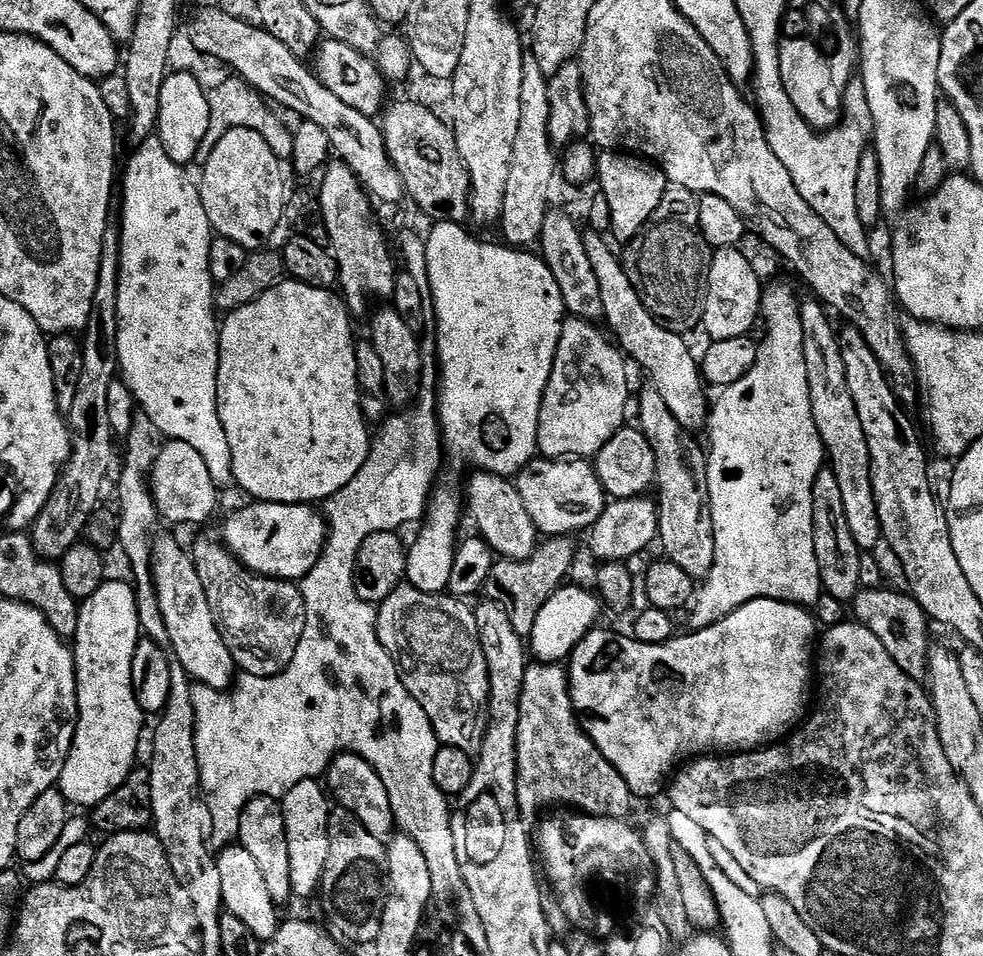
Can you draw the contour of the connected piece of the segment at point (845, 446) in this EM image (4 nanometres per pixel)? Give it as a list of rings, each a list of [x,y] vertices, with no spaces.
[[[815,298],[803,301],[800,317],[814,426],[818,426],[818,434],[824,443],[832,473],[834,478],[838,478],[838,486],[842,489],[842,502],[846,506],[846,522],[850,522],[850,534],[854,534],[854,542],[861,550],[876,550],[872,548],[881,547],[882,533],[878,506],[874,502],[870,446],[866,446],[866,430],[862,430],[858,406],[854,406],[850,385],[846,383],[846,362],[842,362],[840,338],[837,329],[832,329],[827,315],[829,313],[821,301]]]

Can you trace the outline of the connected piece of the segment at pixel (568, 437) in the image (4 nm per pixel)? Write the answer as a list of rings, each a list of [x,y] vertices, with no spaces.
[[[568,318],[564,321],[550,382],[544,391],[538,418],[536,446],[541,457],[595,457],[602,446],[606,446],[606,442],[614,438],[616,431],[625,427],[624,415],[628,412],[628,368],[624,365],[626,356],[607,335],[604,337],[596,328],[599,327],[590,320]]]

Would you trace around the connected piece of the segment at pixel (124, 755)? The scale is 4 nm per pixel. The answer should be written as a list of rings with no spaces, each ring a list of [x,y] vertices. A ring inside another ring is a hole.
[[[105,579],[104,584],[98,586],[98,590],[94,590],[94,594],[90,594],[90,598],[82,601],[80,604],[80,613],[78,614],[78,630],[74,637],[74,655],[76,657],[76,733],[72,739],[70,754],[66,758],[66,766],[62,766],[62,774],[60,775],[58,787],[69,805],[76,807],[77,804],[78,807],[84,808],[80,810],[91,810],[95,804],[102,802],[102,798],[110,798],[110,794],[114,794],[114,790],[118,790],[118,786],[122,786],[122,782],[126,782],[126,778],[138,764],[136,751],[140,748],[140,735],[144,732],[146,713],[138,706],[138,698],[134,694],[132,667],[134,666],[134,650],[138,646],[138,642],[142,639],[142,633],[140,631],[140,623],[138,622],[138,602],[136,601],[135,587],[127,579],[124,580]]]

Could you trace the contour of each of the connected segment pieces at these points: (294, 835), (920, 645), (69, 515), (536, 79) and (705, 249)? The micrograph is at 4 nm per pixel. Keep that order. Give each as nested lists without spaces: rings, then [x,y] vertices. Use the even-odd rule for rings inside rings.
[[[319,779],[303,780],[282,797],[282,807],[286,822],[286,842],[290,846],[290,886],[293,897],[315,897],[328,857],[324,843],[328,840],[329,793]]]
[[[881,586],[864,588],[857,592],[854,607],[856,607],[855,619],[870,629],[874,638],[882,642],[882,646],[886,646],[890,658],[898,662],[901,670],[911,680],[923,681],[928,675],[930,659],[930,643],[928,644],[930,621],[919,602],[907,591],[891,592],[888,586]]]
[[[109,226],[102,238],[98,286],[94,290],[90,318],[82,333],[82,374],[74,402],[66,413],[68,432],[72,435],[72,453],[66,466],[60,471],[58,482],[46,506],[42,506],[42,514],[38,514],[30,529],[32,543],[36,545],[37,552],[44,559],[53,562],[59,562],[75,544],[81,543],[88,519],[101,503],[100,491],[103,490],[108,475],[111,472],[113,475],[114,465],[118,460],[118,440],[110,426],[108,394],[110,382],[118,379],[116,343],[119,273],[120,230],[119,227]]]
[[[525,55],[522,66],[522,118],[518,118],[518,138],[514,138],[510,179],[506,181],[506,194],[499,218],[499,223],[504,224],[503,243],[521,250],[539,241],[542,222],[550,207],[548,195],[552,192],[552,183],[558,180],[558,152],[550,138],[548,78],[538,67],[538,58]]]
[[[670,186],[666,190],[658,210],[654,210],[654,214],[646,222],[644,229],[633,240],[627,241],[625,248],[628,249],[622,252],[626,274],[630,278],[630,282],[634,282],[634,290],[638,290],[646,310],[650,310],[652,317],[660,321],[671,332],[681,334],[688,334],[691,328],[699,329],[709,311],[708,283],[710,282],[710,266],[714,249],[706,242],[700,229],[699,205],[700,196],[697,193],[685,188]]]

